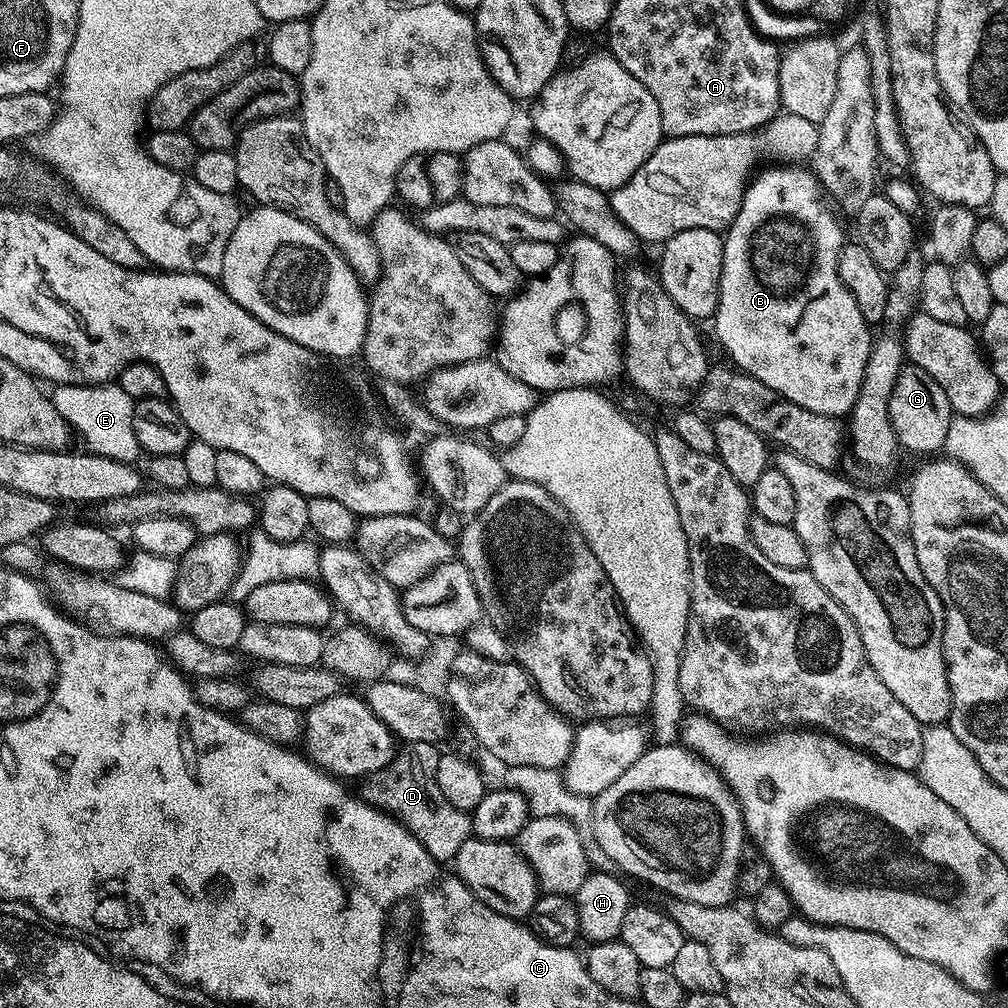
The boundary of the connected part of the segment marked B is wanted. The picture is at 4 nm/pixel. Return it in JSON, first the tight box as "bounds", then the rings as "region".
{"bounds":[714,166,874,417],"region":[[[784,166],[788,168],[768,168],[751,177],[750,183],[744,189],[744,196],[740,200],[738,210],[731,224],[723,233],[724,257],[722,258],[722,274],[720,275],[720,301],[716,307],[714,323],[716,323],[716,336],[720,339],[722,347],[728,351],[728,356],[739,371],[748,373],[749,376],[758,378],[770,390],[774,390],[782,398],[794,402],[811,412],[823,416],[847,417],[851,412],[854,402],[858,398],[858,390],[862,386],[862,374],[866,374],[866,362],[870,358],[870,350],[874,339],[873,329],[862,318],[862,310],[858,310],[858,302],[854,302],[854,294],[846,290],[840,281],[840,251],[843,250],[846,237],[836,221],[836,216],[823,204],[826,192],[811,167]]]}

